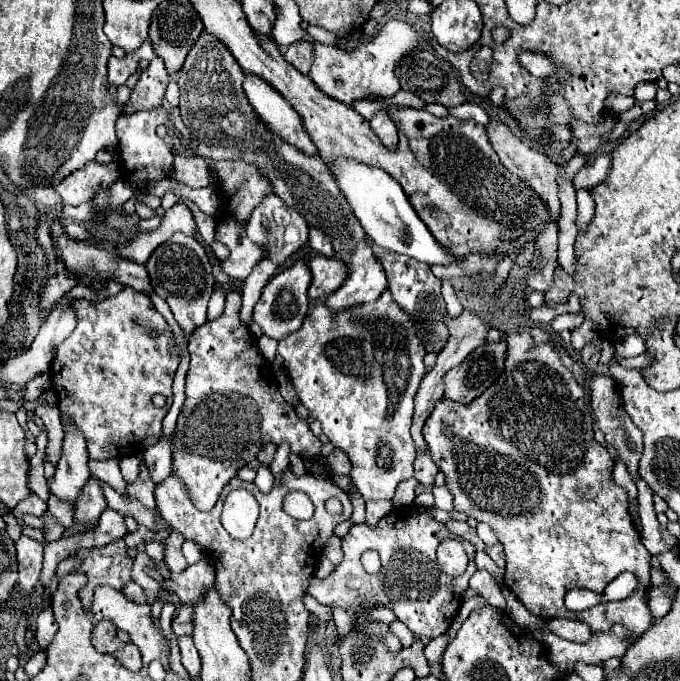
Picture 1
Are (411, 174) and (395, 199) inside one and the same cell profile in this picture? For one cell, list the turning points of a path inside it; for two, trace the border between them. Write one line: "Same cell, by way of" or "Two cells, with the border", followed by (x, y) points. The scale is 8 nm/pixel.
Two cells, with the border (373, 165), (386, 171), (388, 175), (391, 175), (402, 186), (414, 211), (416, 211), (418, 217), (428, 226), (428, 229), (435, 237)

